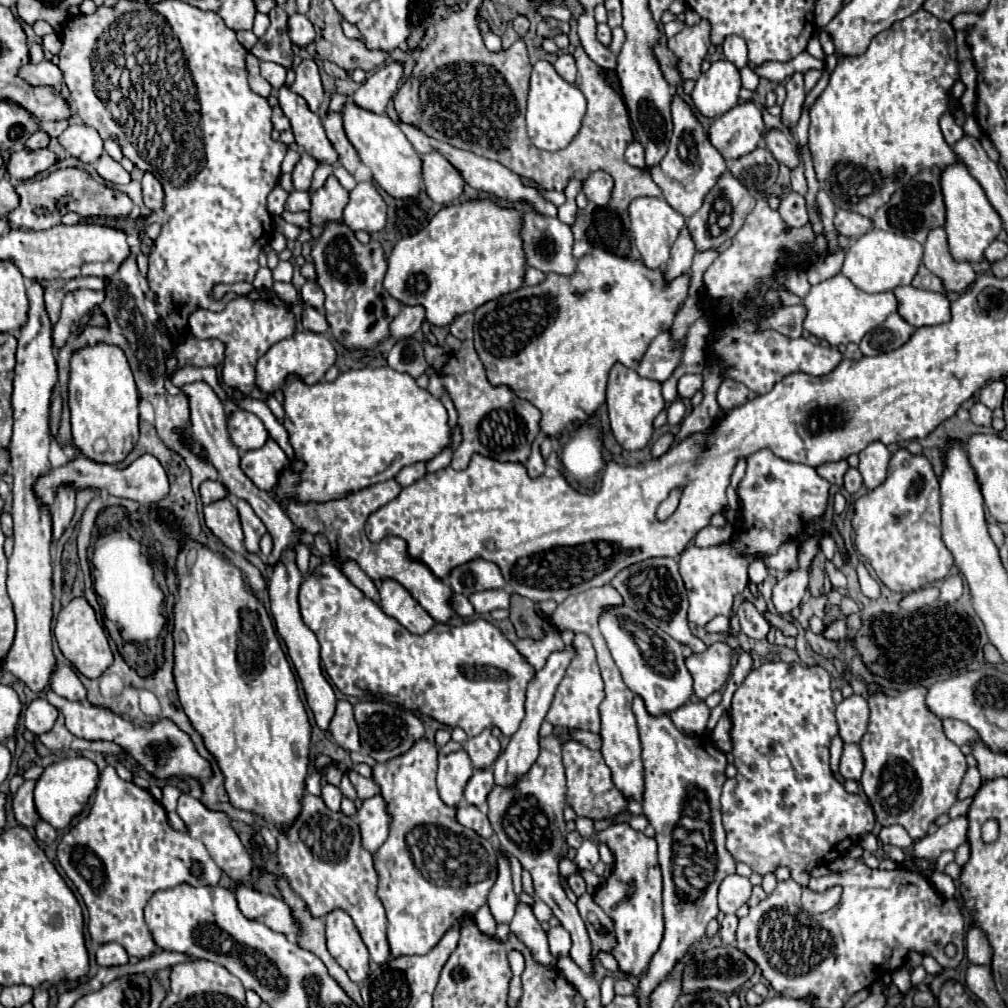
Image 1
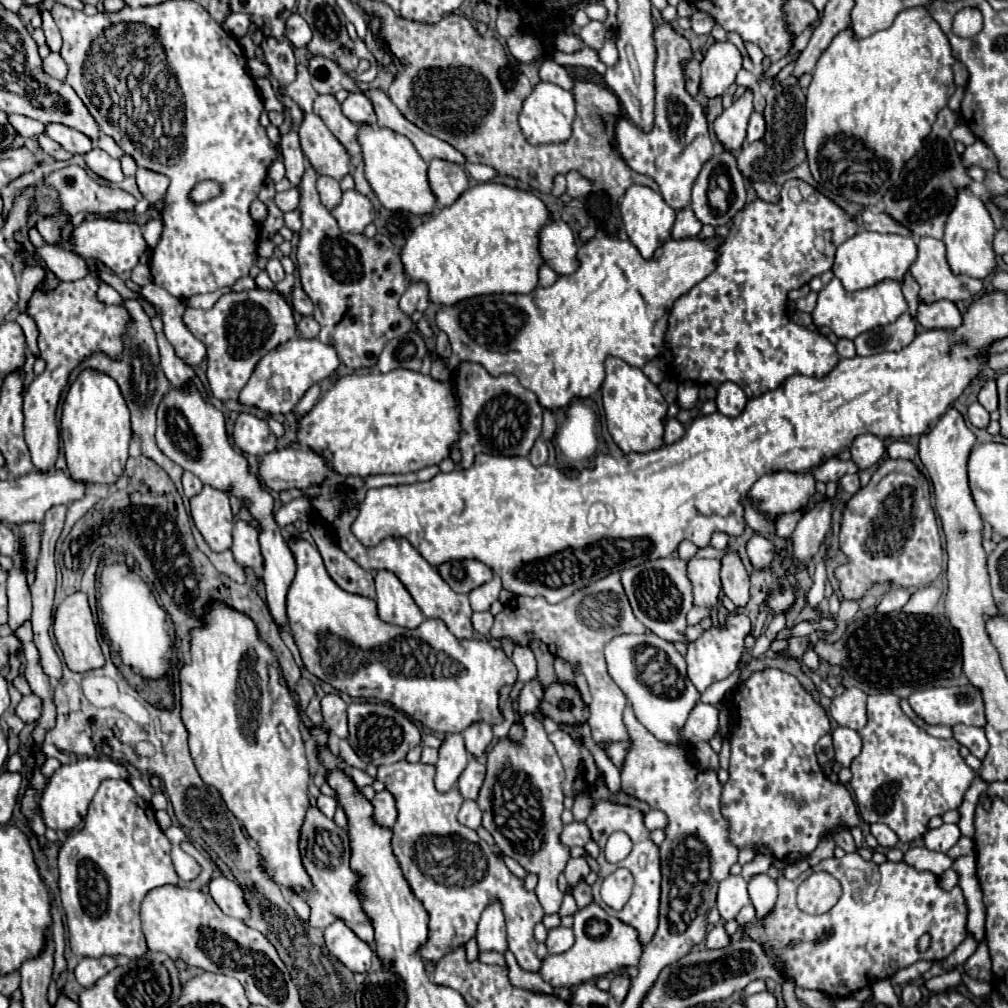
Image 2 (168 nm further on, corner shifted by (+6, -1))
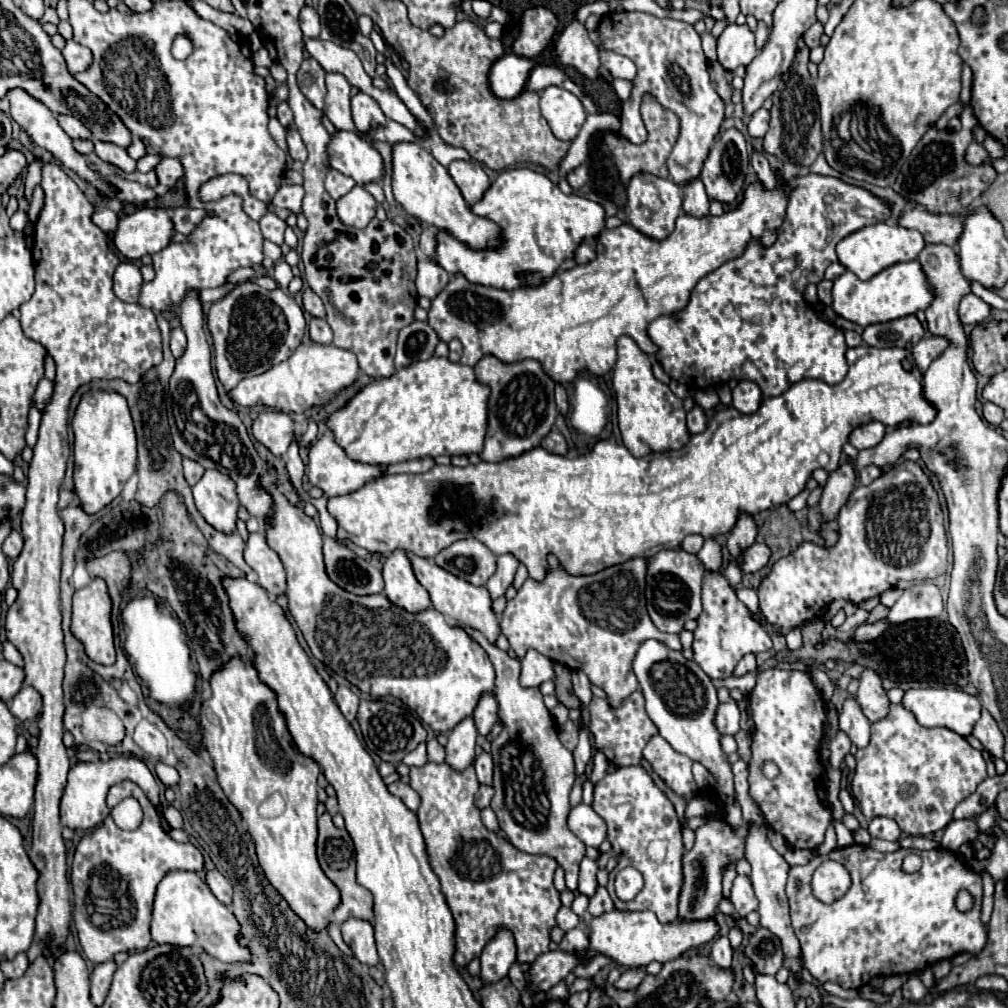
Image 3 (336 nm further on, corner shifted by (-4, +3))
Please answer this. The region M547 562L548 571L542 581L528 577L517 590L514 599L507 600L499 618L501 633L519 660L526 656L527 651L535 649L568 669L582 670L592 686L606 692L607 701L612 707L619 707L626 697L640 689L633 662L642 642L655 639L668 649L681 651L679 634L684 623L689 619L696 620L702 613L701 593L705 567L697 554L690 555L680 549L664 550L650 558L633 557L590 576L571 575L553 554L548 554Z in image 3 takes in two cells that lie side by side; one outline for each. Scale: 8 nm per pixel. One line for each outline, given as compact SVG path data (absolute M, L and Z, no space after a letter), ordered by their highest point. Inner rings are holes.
M669 549L648 558L645 597L650 620L658 630L680 634L684 623L696 620L702 613L702 583L705 567L697 554L690 555L680 549Z
M548 554L547 562L548 571L542 581L528 577L520 590L517 590L514 599L507 600L504 612L499 618L501 633L519 660L526 656L527 651L535 649L553 662L562 663L568 669L582 670L590 679L592 686L597 686L606 692L608 703L612 707L619 707L626 697L640 689L633 670L633 662L642 642L655 639L668 649L676 651L682 649L679 634L664 633L650 620L645 597L648 558L633 557L590 576L571 575L553 554Z

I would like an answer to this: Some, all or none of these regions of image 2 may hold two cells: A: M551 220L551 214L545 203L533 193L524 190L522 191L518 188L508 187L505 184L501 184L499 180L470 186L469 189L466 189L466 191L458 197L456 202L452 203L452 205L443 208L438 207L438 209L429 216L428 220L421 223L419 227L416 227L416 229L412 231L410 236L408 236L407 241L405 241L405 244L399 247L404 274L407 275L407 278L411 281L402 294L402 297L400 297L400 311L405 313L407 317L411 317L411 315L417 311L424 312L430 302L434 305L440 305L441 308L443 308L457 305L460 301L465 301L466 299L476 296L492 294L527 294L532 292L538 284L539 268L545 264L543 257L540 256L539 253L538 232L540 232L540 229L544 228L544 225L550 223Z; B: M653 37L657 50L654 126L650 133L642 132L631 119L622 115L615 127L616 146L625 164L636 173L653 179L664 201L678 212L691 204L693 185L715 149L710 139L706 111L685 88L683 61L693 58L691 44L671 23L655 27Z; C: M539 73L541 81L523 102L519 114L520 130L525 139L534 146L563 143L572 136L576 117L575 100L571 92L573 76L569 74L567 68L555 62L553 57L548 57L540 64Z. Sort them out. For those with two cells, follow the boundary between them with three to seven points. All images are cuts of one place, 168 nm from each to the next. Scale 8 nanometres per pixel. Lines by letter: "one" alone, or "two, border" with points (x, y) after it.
A: two, border (411, 282), (422, 281), (426, 285), (427, 298), (430, 301)
B: one
C: two, border (541, 81), (555, 83), (570, 91)

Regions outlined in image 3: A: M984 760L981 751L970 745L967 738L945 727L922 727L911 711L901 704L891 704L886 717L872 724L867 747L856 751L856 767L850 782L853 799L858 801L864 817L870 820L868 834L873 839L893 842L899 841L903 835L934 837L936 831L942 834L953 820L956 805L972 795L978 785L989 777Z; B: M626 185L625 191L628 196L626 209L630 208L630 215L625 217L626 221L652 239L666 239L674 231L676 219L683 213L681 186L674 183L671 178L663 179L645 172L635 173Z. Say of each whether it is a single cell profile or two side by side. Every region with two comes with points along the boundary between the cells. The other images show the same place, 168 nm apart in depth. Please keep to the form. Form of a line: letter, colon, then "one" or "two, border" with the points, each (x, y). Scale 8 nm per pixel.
A: two, border (870, 820), (875, 816), (887, 816), (897, 824), (904, 834)
B: one

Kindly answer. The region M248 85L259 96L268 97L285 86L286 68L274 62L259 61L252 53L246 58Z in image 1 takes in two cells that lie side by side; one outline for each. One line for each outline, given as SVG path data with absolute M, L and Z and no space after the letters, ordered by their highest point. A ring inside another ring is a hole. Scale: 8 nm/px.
M252 53L247 55L246 67L248 70L248 85L250 85L250 89L259 96L270 96L273 93L272 85L261 75L259 60Z
M259 61L259 67L261 75L272 85L273 93L279 92L280 88L285 86L286 68L267 61Z

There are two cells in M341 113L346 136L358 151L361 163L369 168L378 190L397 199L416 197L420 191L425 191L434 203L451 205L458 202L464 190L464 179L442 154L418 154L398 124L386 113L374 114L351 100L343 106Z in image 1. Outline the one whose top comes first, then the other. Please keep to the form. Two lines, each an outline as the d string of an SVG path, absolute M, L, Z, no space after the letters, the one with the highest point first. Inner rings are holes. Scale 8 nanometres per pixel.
M351 100L343 106L341 113L346 136L358 151L361 163L369 168L378 190L397 199L416 197L423 191L422 157L390 116L364 110Z
M429 152L421 157L423 191L440 205L458 202L465 186L460 172L439 152Z

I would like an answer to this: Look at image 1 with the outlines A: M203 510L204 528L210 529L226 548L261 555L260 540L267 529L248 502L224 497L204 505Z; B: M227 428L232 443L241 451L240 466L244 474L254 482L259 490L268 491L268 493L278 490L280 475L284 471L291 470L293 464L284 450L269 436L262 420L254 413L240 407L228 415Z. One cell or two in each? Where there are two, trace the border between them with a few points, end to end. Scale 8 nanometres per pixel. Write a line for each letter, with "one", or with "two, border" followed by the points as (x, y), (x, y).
A: two, border (234, 500), (234, 507), (238, 512), (243, 533), (244, 550)
B: two, border (270, 436), (259, 448), (249, 449), (241, 453)

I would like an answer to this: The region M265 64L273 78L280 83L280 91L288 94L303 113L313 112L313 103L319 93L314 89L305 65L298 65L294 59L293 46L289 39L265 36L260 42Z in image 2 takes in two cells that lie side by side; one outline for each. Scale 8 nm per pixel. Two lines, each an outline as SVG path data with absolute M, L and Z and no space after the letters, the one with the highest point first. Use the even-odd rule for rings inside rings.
M265 36L260 42L265 64L272 72L273 78L280 83L281 92L296 79L297 62L294 59L293 46L289 39Z
M297 64L296 79L287 85L284 93L298 104L303 113L313 112L314 100L319 95L311 83L309 69L301 64Z

